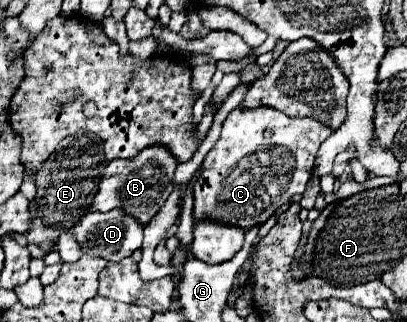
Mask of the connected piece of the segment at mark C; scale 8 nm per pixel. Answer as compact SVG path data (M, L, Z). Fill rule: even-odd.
M270 106L234 108L224 120L218 142L204 158L202 176L194 184L194 218L200 218L200 214L212 214L212 218L220 218L220 222L232 222L232 226L240 228L252 228L266 222L268 216L290 202L294 194L304 192L306 182L312 176L314 154L320 142L324 142L332 132L334 130L330 126L324 126L312 118L288 118L284 112Z

